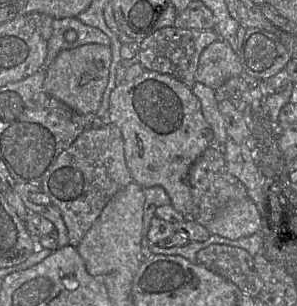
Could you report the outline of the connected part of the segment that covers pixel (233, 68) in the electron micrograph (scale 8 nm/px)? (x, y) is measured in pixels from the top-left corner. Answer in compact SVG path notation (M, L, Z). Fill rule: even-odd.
M218 39L202 51L196 71L196 82L216 90L241 73L243 67L238 55L227 42Z

